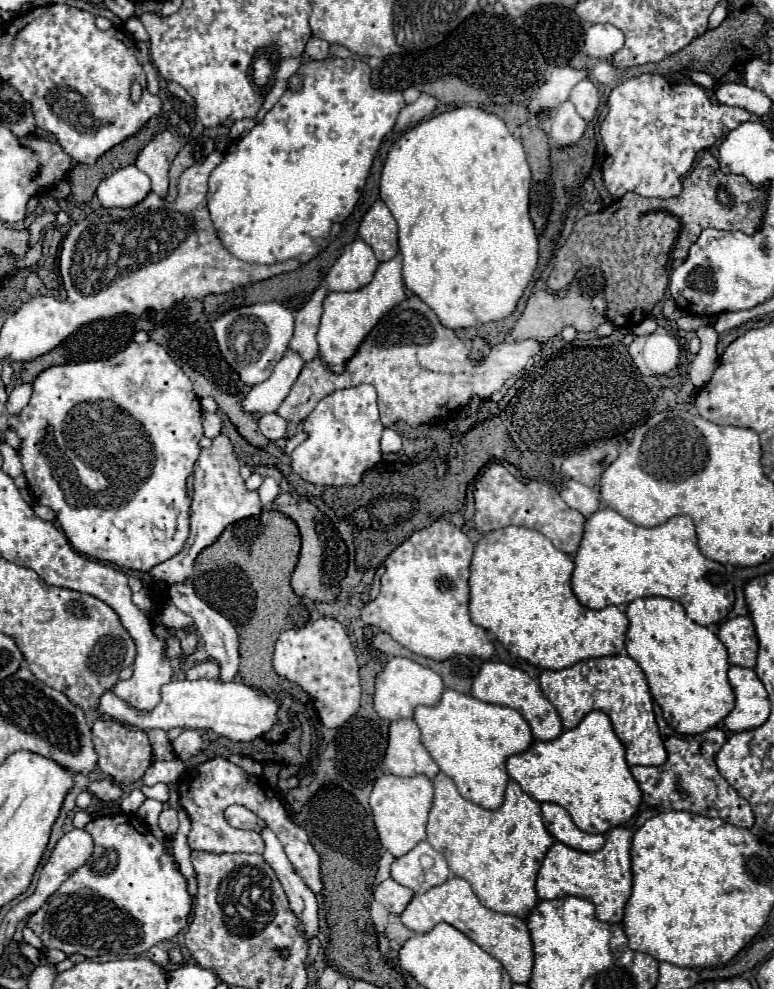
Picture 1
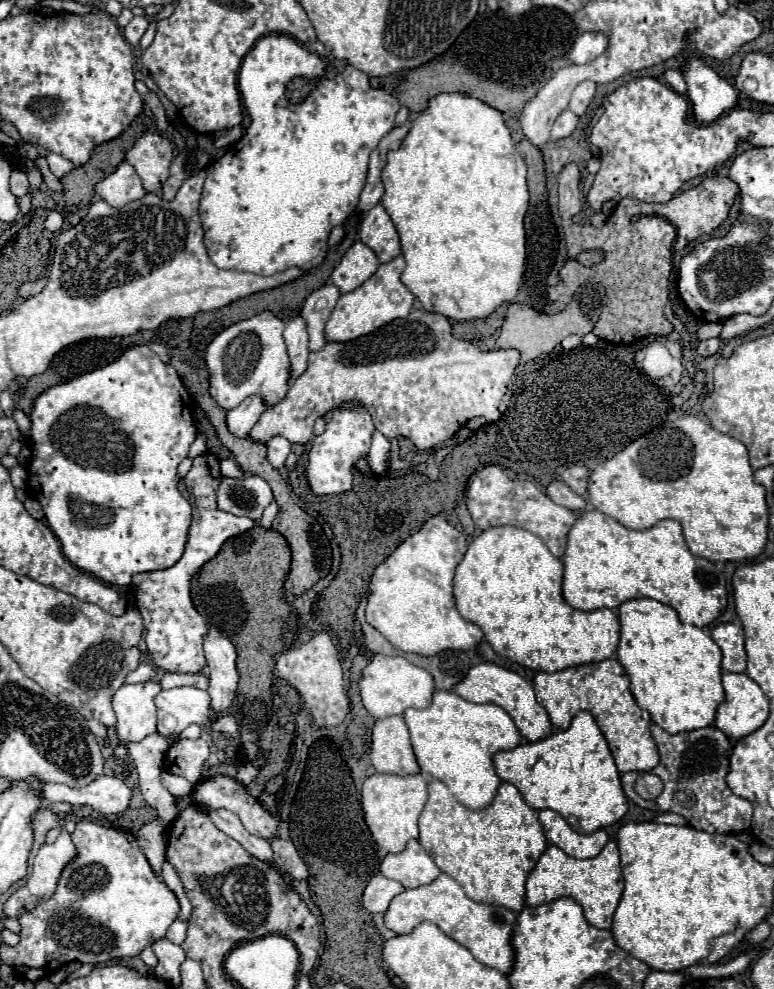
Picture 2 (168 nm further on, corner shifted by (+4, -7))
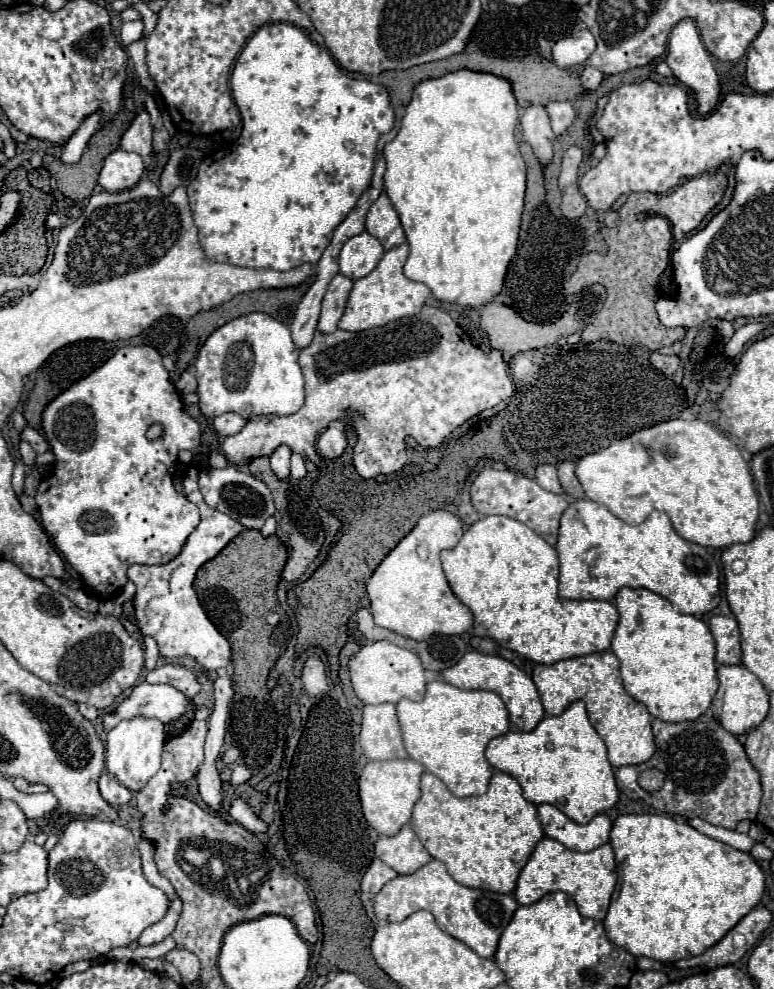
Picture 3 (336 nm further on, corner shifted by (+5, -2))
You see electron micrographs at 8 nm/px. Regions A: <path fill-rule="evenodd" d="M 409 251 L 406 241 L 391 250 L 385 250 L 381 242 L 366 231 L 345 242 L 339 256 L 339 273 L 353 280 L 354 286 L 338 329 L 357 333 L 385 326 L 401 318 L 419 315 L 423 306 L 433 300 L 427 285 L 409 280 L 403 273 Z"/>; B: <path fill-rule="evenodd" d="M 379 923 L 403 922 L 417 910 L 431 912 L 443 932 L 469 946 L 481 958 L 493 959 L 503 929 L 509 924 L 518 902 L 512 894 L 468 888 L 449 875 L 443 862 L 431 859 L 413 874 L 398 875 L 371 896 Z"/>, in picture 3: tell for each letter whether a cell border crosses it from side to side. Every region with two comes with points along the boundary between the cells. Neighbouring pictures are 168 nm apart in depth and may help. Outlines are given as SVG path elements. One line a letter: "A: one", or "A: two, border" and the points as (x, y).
A: two, border (386, 250), (372, 270), (354, 281)
B: one

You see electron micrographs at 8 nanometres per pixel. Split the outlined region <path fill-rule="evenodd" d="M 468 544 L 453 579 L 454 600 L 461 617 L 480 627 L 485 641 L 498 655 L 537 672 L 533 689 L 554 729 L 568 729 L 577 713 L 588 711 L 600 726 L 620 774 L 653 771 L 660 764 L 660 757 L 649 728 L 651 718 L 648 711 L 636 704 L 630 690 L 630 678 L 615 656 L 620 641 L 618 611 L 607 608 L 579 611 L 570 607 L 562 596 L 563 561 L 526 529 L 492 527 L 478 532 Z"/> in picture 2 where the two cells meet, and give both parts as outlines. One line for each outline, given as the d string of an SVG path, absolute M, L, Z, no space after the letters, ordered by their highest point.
M516 526L492 527L478 532L468 544L453 579L456 609L462 618L480 627L485 641L498 655L529 670L544 673L616 657L620 641L618 611L607 608L579 611L570 607L562 596L563 561L552 555L538 536Z
M617 658L605 659L598 663L588 663L575 667L568 667L555 673L537 672L532 682L536 699L550 716L550 722L554 729L566 730L570 727L570 722L581 711L588 711L596 723L600 726L609 749L615 759L616 768L620 774L627 772L637 772L638 774L649 773L660 764L657 745L650 732L651 718L648 711L641 709L636 704L636 699L630 690L630 678Z

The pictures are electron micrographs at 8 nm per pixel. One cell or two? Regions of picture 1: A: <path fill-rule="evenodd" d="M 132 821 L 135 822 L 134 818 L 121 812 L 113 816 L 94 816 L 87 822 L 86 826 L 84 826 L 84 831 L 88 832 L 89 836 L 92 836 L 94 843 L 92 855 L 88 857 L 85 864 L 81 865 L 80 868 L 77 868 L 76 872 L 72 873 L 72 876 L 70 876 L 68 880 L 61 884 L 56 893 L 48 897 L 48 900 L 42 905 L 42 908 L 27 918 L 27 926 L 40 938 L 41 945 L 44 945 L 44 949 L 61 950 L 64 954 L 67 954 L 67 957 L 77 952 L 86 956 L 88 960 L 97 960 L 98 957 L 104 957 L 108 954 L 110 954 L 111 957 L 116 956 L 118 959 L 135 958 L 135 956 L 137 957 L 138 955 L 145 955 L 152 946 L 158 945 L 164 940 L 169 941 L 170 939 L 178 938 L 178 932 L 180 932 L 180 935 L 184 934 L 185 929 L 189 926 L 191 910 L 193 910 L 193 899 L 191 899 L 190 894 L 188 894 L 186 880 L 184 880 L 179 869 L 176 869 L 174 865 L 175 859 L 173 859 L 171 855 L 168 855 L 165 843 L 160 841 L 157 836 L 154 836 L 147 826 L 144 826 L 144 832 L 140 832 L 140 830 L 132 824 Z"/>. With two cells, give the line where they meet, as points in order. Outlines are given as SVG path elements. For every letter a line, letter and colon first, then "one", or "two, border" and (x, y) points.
A: one

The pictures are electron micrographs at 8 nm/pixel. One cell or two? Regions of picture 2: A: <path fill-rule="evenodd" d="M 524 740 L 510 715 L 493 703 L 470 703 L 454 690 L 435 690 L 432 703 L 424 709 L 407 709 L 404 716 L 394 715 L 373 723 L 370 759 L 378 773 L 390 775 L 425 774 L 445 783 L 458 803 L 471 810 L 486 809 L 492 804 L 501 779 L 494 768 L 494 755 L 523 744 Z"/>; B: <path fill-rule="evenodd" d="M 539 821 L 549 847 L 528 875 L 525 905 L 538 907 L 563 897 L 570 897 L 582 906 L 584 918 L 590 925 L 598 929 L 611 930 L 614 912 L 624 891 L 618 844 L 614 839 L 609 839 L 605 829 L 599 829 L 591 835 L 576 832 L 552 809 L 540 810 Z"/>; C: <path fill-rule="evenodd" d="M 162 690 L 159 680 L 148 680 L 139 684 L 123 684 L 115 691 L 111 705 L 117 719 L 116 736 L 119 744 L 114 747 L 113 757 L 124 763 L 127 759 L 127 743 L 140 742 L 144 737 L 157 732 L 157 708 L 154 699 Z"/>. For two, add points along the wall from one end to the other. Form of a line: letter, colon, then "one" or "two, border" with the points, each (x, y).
A: two, border (403, 716), (402, 718), (409, 733), (410, 744), (417, 765), (422, 772)
B: two, border (609, 840), (595, 856), (581, 859), (571, 856), (555, 844), (549, 844)
C: one

